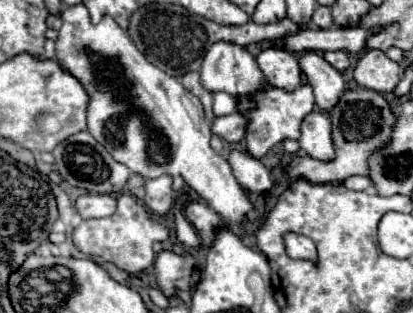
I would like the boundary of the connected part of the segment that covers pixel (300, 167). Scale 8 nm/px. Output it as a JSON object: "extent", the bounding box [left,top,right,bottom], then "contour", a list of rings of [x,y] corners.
{"extent":[284,87,396,185],"contour":[[[358,87],[356,91],[346,91],[342,95],[340,103],[330,113],[330,119],[332,119],[332,139],[334,139],[334,147],[336,147],[336,159],[330,163],[322,163],[308,155],[294,157],[284,169],[286,177],[306,179],[310,183],[322,185],[322,183],[338,183],[352,175],[366,175],[366,171],[368,171],[366,155],[370,155],[370,151],[382,147],[382,143],[386,143],[386,139],[390,139],[390,131],[394,127],[396,115],[394,115],[392,107],[388,105],[388,101],[384,99],[384,95]]]}

